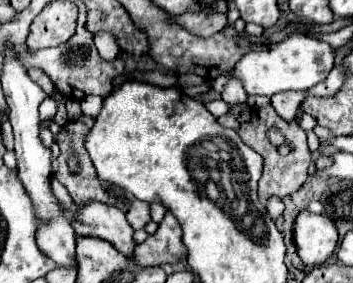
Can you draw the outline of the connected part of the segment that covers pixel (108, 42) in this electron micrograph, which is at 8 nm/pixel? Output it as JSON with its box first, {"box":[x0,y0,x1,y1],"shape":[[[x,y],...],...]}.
{"box":[94,34,120,60],"shape":[[[98,34],[94,38],[94,42],[96,42],[96,48],[98,48],[98,52],[100,52],[100,56],[104,60],[114,60],[118,56],[118,52],[120,52],[120,48],[118,48],[112,34]]]}

